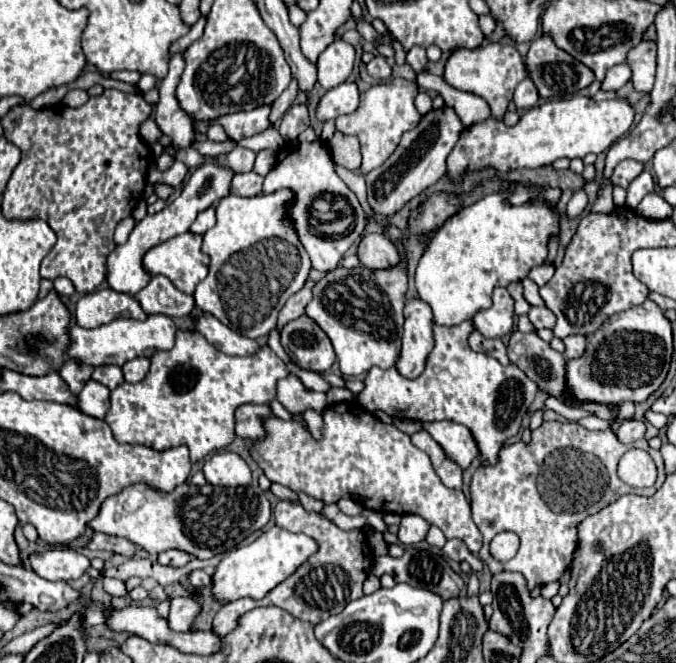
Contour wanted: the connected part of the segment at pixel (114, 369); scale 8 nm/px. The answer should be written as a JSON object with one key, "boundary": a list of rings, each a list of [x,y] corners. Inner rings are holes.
{"boundary":[[[101,365],[93,371],[93,379],[103,383],[105,387],[109,389],[115,389],[117,385],[121,385],[125,379],[123,379],[123,371],[119,365]]]}

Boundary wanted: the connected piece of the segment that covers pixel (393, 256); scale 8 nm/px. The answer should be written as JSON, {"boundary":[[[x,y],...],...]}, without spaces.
{"boundary":[[[381,233],[365,235],[359,243],[357,257],[369,269],[391,269],[401,261],[397,245]]]}

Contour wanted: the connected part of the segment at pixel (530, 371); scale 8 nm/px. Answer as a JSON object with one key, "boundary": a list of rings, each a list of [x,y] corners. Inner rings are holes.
{"boundary":[[[513,331],[511,333],[511,339],[509,339],[509,345],[507,345],[507,357],[529,377],[533,379],[541,389],[545,389],[549,395],[573,405],[573,407],[579,407],[579,409],[585,409],[585,411],[593,411],[597,417],[601,419],[609,419],[609,417],[615,417],[617,409],[615,411],[609,411],[605,405],[599,405],[599,403],[577,403],[573,399],[567,397],[567,391],[565,391],[565,357],[557,351],[553,351],[549,347],[549,343],[545,343],[535,331],[531,333],[521,333],[521,331]]]}

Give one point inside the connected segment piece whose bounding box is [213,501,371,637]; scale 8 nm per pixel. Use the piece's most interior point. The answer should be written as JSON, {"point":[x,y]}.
{"point":[322,586]}

